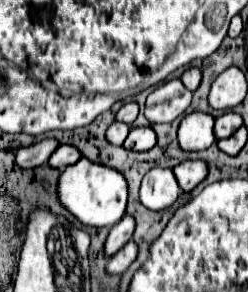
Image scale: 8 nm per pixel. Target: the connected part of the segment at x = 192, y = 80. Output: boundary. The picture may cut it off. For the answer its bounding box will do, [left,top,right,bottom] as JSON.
[181,66,203,90]

